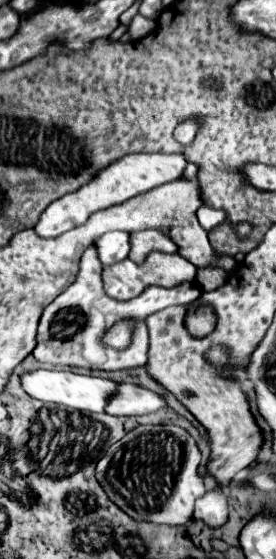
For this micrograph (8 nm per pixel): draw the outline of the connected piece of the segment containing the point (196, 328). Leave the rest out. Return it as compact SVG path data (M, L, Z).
M211 306L192 309L186 317L186 327L192 337L210 335L210 331L214 331L214 325L216 325L216 315Z

